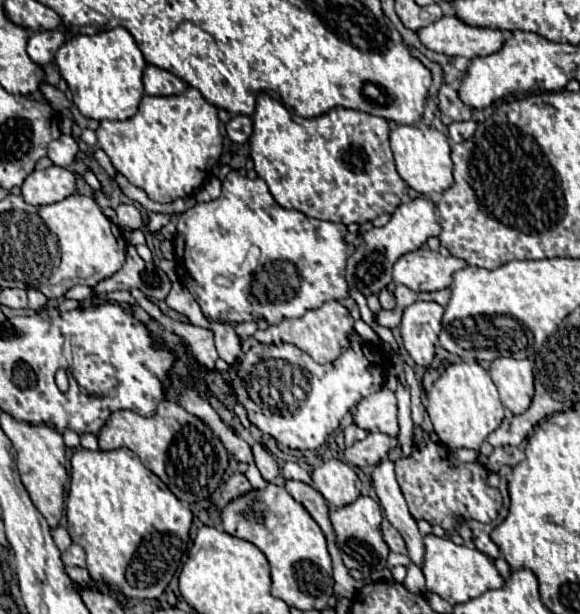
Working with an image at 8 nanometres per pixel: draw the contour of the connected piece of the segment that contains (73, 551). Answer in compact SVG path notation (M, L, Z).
M71 544L69 550L63 552L65 566L81 566L85 568L85 550L79 544Z

